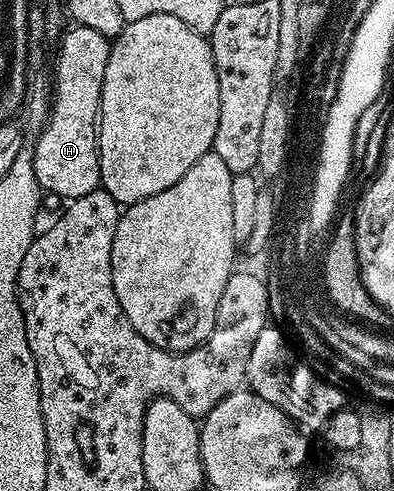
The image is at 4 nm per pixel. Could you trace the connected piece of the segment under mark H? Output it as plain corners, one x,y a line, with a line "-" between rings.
72,24
67,34
58,38
59,54
53,57
53,96
51,98
51,115
47,125
39,133
35,141
33,155
33,171
37,175
40,190
56,193
62,199
74,199
81,195
89,195
100,188
101,163
99,162
99,104
101,103
101,87
105,79
105,63
109,63
111,41
101,31
93,31
93,27

